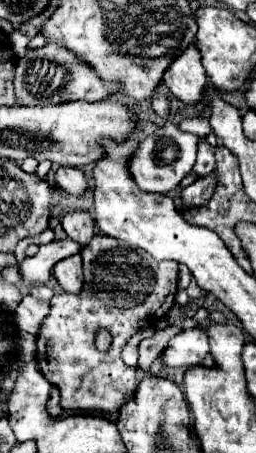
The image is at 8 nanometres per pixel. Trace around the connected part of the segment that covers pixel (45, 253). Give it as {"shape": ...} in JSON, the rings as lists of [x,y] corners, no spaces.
{"shape":[[[70,238],[54,240],[50,244],[40,246],[36,256],[24,258],[24,262],[20,264],[20,284],[24,288],[36,286],[36,284],[48,284],[54,264],[66,256],[78,254],[80,250],[82,250],[82,246]]]}

